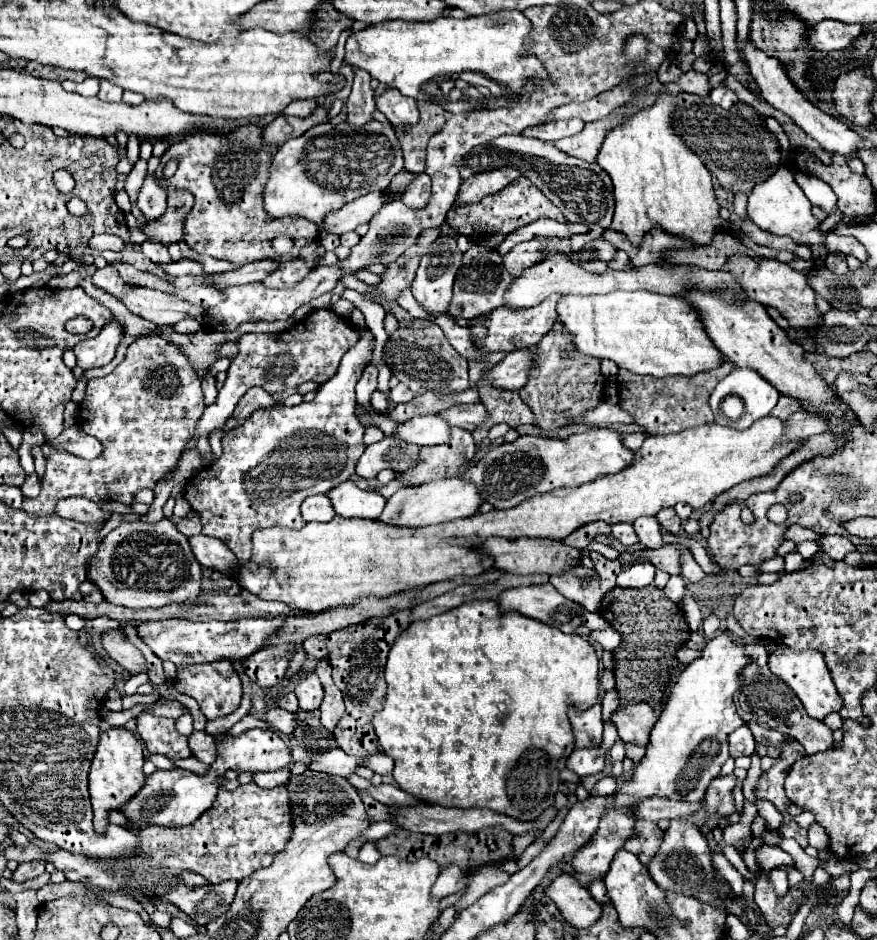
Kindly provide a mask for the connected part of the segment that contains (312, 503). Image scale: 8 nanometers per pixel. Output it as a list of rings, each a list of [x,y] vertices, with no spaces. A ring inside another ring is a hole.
[[[318,495],[318,497],[308,497],[302,503],[302,517],[310,523],[310,521],[318,521],[318,523],[328,523],[334,519],[334,509],[332,503],[326,495]]]

